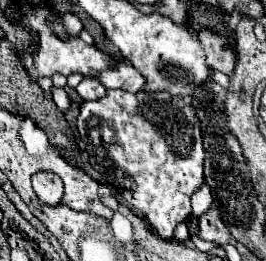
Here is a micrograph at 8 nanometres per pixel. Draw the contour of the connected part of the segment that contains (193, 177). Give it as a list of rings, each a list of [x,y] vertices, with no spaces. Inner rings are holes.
[[[114,89],[114,91],[106,91],[106,95],[98,101],[84,101],[80,105],[80,115],[76,119],[76,125],[78,125],[78,133],[80,133],[80,139],[86,143],[86,151],[90,155],[90,165],[102,175],[102,179],[130,205],[134,207],[140,215],[146,217],[146,221],[152,225],[152,229],[164,237],[164,239],[172,239],[174,235],[174,227],[182,221],[186,221],[192,213],[192,207],[190,207],[190,197],[192,193],[204,183],[204,173],[202,173],[202,165],[204,165],[204,147],[202,147],[202,131],[200,131],[200,121],[194,113],[194,107],[190,105],[190,101],[182,99],[182,97],[172,97],[168,93],[152,93],[152,91],[142,91],[142,93],[128,93],[128,91],[120,91],[120,89]]]

